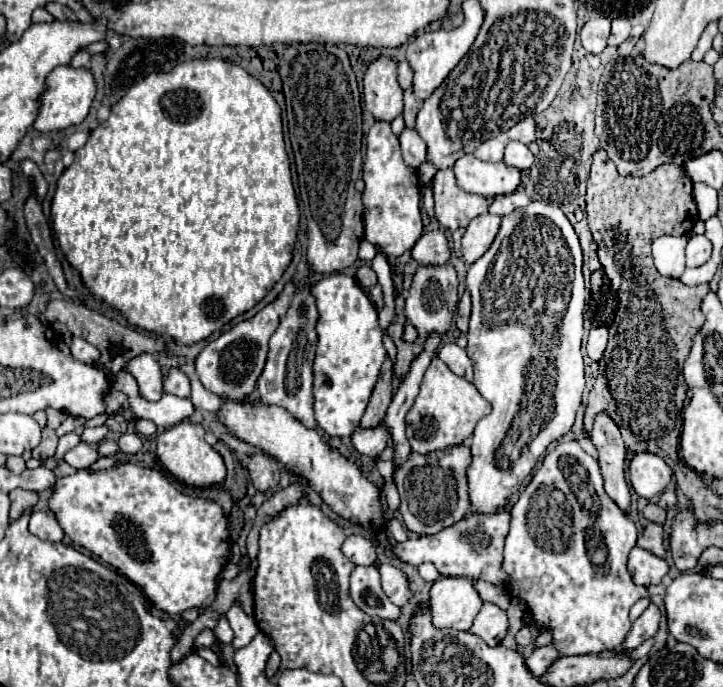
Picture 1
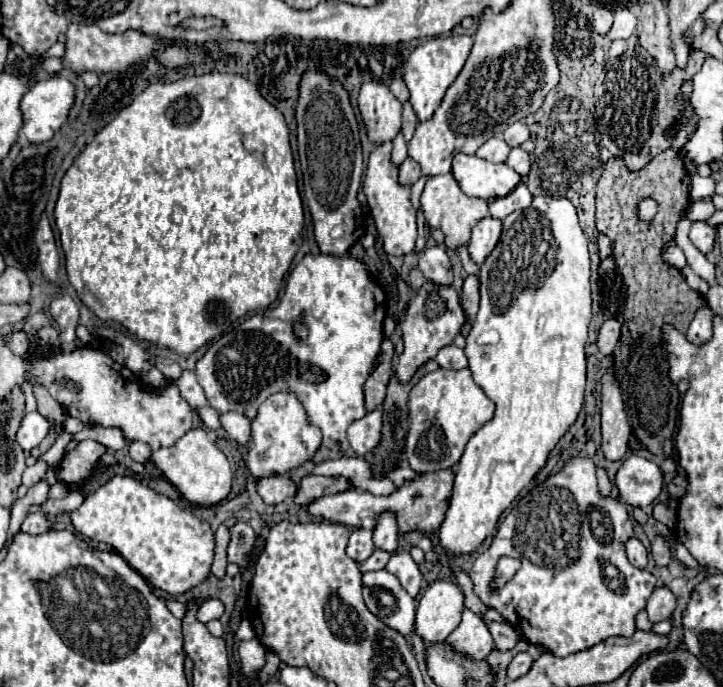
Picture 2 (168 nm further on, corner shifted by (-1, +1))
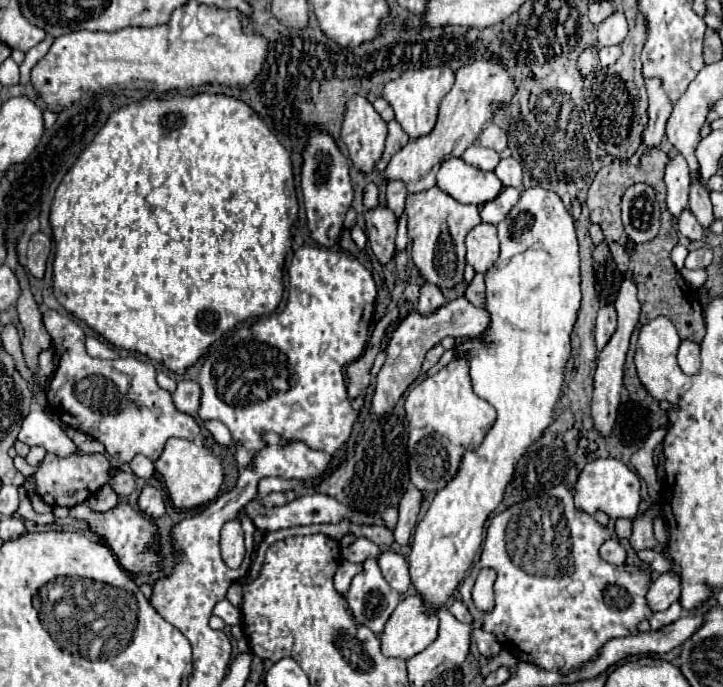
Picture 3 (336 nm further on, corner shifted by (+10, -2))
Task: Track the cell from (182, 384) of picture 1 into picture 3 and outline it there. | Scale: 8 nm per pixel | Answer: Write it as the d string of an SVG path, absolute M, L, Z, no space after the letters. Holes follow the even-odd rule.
M180 380L178 388L174 392L174 402L178 410L184 410L186 414L196 414L200 408L200 386L194 380Z

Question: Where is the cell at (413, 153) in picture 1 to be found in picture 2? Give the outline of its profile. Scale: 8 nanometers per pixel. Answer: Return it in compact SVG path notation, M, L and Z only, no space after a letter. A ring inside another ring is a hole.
M405 159L399 165L399 183L403 185L413 185L421 177L421 167L413 159Z

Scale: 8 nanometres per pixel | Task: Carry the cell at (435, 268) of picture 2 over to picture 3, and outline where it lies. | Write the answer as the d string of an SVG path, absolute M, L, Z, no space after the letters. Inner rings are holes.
M424 284L422 290L420 290L420 302L418 302L418 312L422 316L430 316L434 314L438 308L442 308L446 304L442 292L438 286L432 286L432 284Z

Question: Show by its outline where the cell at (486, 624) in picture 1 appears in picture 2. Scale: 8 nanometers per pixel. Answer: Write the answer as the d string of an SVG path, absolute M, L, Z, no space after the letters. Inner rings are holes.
M465 609L461 625L447 637L447 643L459 651L465 653L473 659L485 659L493 649L493 637L489 633L487 623L483 621L481 615Z

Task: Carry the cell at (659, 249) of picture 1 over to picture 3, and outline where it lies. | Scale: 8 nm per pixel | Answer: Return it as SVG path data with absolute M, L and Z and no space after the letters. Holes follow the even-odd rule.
M676 244L674 250L672 250L672 262L674 262L674 266L676 266L678 270L684 268L684 258L686 258L686 256L688 256L688 248L682 246L682 244Z

